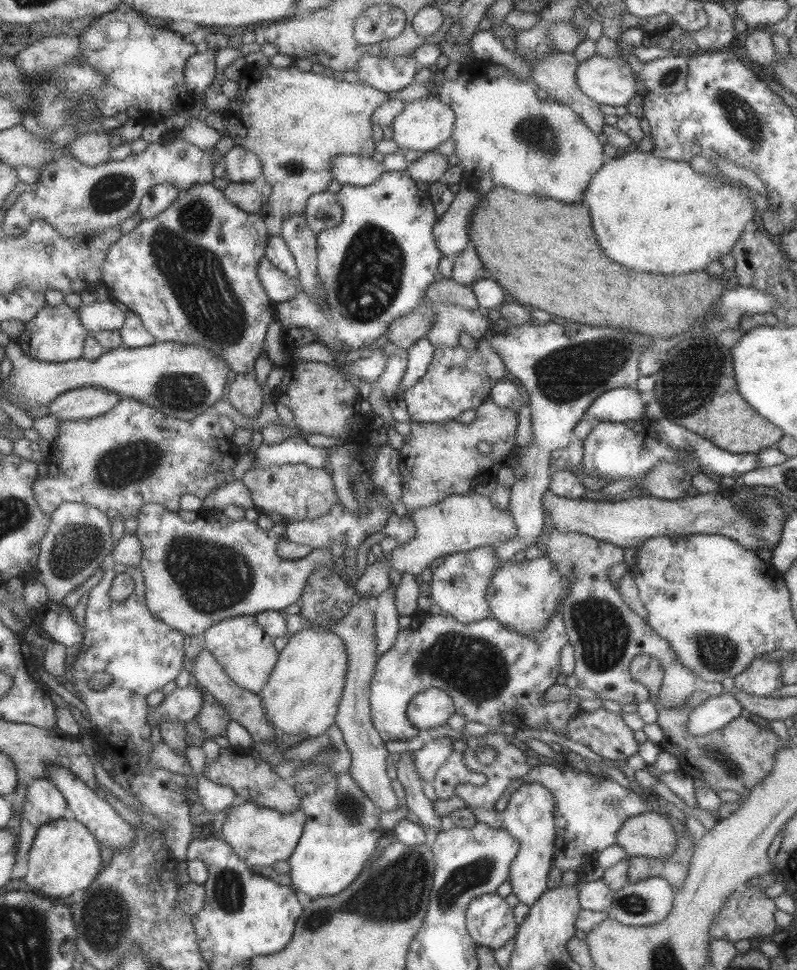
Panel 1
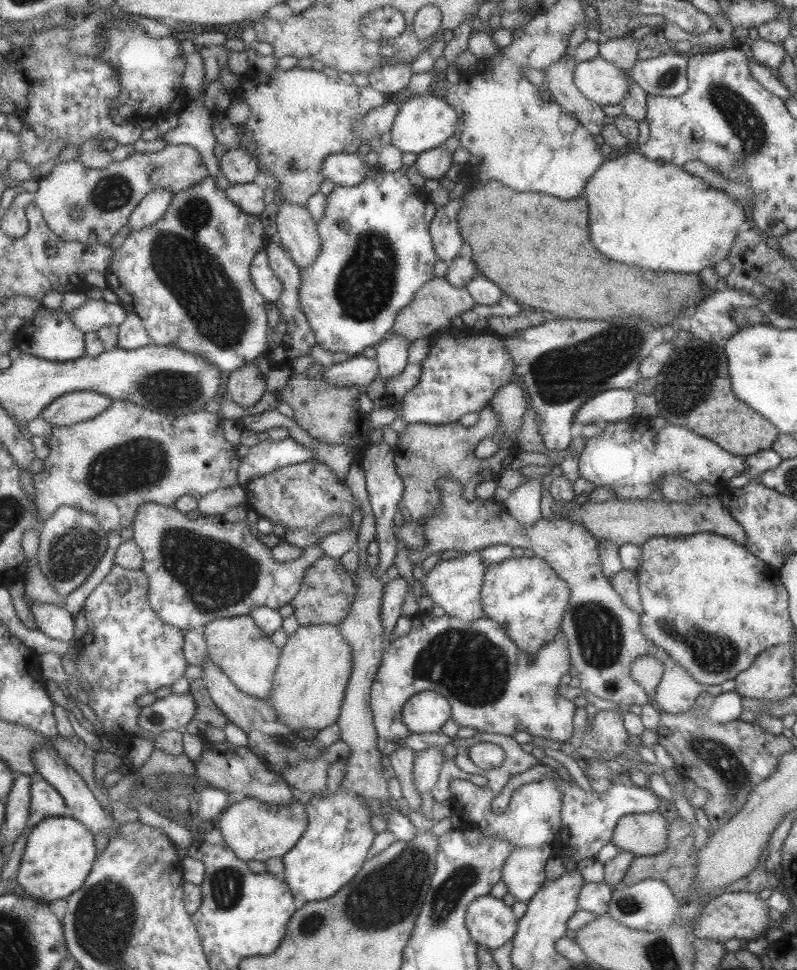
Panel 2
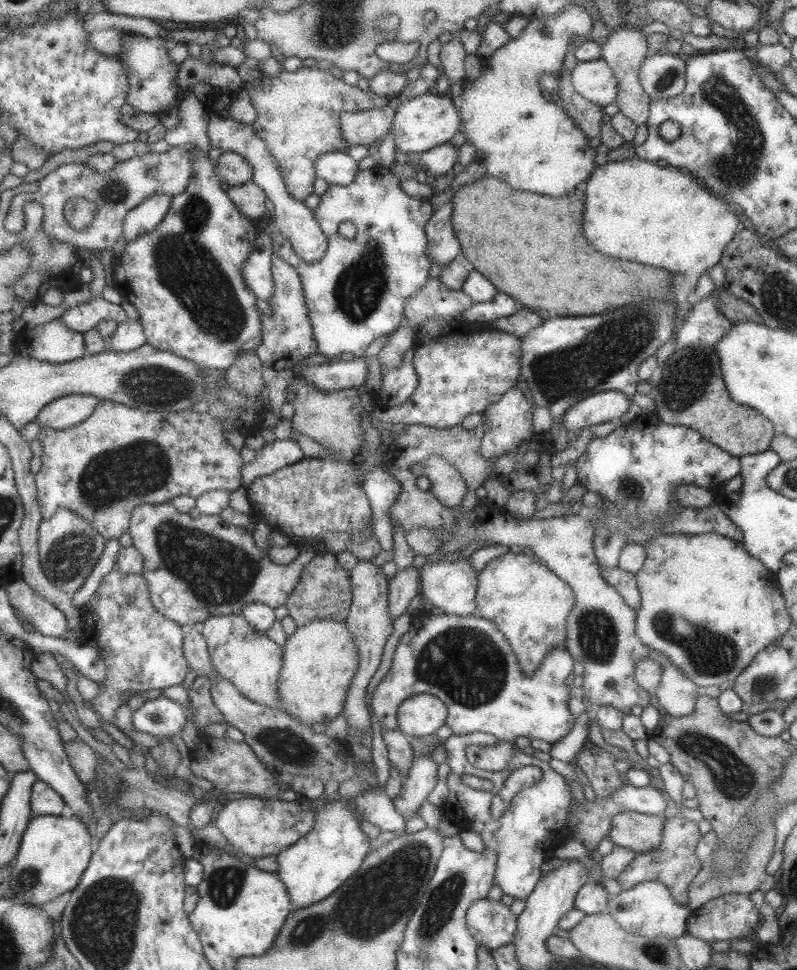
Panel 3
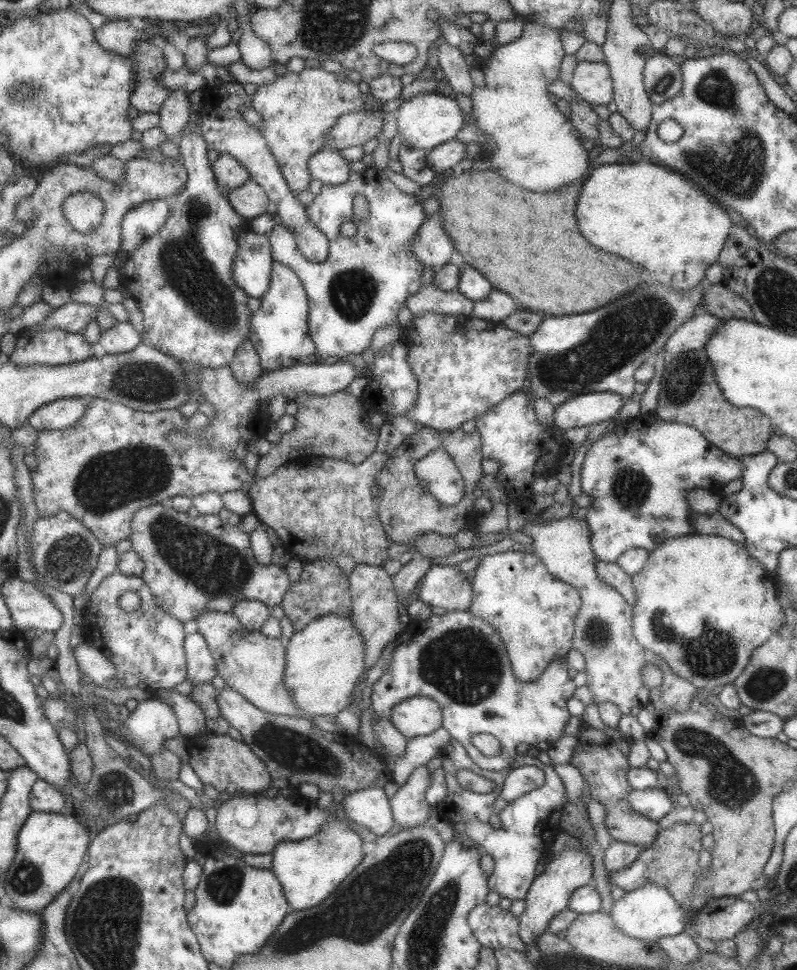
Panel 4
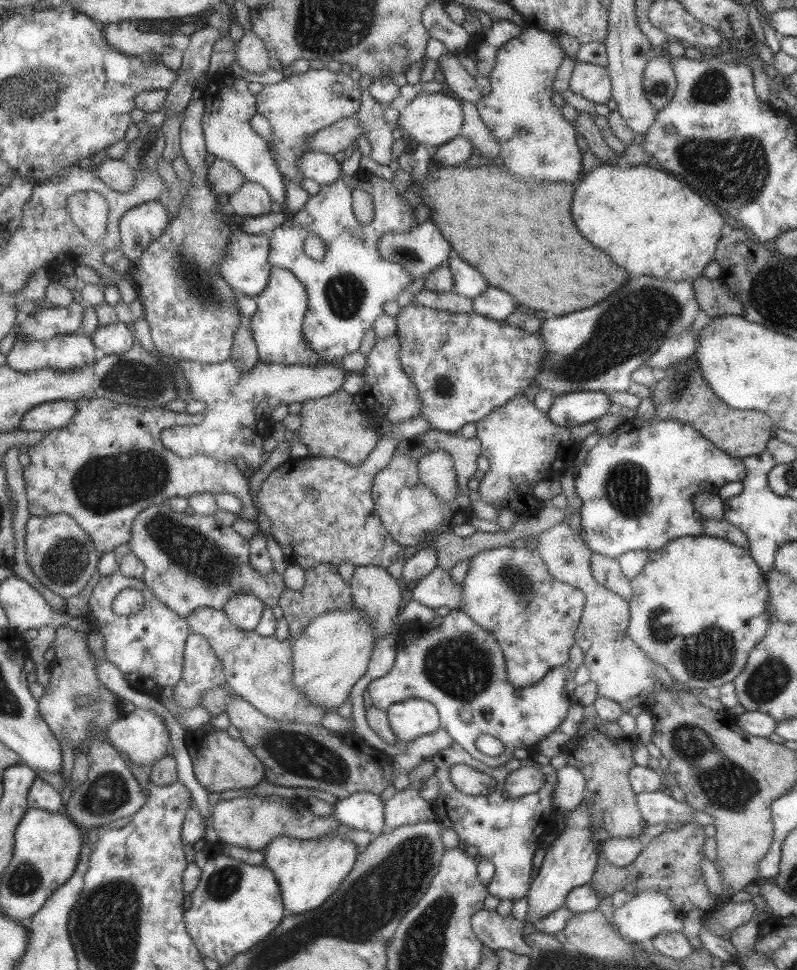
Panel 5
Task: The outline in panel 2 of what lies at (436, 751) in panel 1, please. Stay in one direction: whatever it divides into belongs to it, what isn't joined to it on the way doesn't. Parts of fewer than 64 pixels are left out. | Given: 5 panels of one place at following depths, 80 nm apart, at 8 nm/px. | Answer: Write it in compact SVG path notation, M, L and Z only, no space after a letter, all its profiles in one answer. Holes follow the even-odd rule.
M428 746L427 749L414 752L412 764L413 786L418 794L430 791L438 779L442 761L440 747Z

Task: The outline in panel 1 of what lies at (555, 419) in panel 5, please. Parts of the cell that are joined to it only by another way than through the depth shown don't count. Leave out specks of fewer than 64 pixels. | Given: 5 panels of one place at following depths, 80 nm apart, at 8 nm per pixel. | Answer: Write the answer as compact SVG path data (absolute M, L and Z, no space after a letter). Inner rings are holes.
M612 388L597 396L585 409L585 417L593 417L598 422L623 423L643 418L645 404L639 399L636 388Z

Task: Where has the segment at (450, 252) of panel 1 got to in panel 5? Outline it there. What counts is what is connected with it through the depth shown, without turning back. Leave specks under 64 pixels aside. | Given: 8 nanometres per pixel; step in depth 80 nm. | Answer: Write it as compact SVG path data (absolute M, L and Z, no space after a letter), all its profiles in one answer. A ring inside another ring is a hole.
M429 219L418 226L413 226L407 232L382 234L376 242L376 249L382 260L402 266L413 279L424 276L434 268L445 264L449 258L447 254L451 252L449 244Z

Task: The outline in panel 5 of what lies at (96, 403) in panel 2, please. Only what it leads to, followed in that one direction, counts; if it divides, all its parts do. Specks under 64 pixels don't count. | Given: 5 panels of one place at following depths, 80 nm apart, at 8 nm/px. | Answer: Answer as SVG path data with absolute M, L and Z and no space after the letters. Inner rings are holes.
M56 400L45 402L31 408L21 416L21 424L18 430L40 431L45 434L47 431L63 428L75 414L75 402L73 400Z

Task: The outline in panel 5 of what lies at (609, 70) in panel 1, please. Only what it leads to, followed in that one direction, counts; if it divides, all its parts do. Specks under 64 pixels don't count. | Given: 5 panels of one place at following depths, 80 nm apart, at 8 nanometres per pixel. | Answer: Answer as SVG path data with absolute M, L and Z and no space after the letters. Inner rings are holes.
M579 61L574 65L568 90L594 103L606 104L611 98L610 77L606 68Z

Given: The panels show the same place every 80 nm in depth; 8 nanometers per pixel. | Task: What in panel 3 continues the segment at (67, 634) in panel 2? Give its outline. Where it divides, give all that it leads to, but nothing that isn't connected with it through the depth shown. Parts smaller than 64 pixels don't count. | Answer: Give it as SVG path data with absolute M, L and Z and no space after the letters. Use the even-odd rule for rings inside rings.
M15 579L3 587L20 622L28 622L43 636L59 637L66 631L65 615L34 593L23 579Z

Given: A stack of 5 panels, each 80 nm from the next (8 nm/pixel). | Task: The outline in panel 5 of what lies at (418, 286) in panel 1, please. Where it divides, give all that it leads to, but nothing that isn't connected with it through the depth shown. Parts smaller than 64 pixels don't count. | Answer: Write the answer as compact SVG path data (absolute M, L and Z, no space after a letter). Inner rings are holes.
M357 170L353 175L341 174L331 184L320 184L315 195L309 195L305 204L291 218L286 218L283 224L268 234L269 264L292 272L306 290L308 303L302 318L301 332L303 340L319 359L336 363L357 350L362 334L372 326L374 318L383 312L383 304L396 301L397 294L413 280L402 266L382 260L376 249L376 242L382 234L407 232L413 228L413 208L401 201L398 194L391 181L367 171ZM355 189L371 195L373 219L368 224L360 224L353 215L352 192ZM310 234L318 236L324 244L325 254L320 261L305 254L304 242Z

